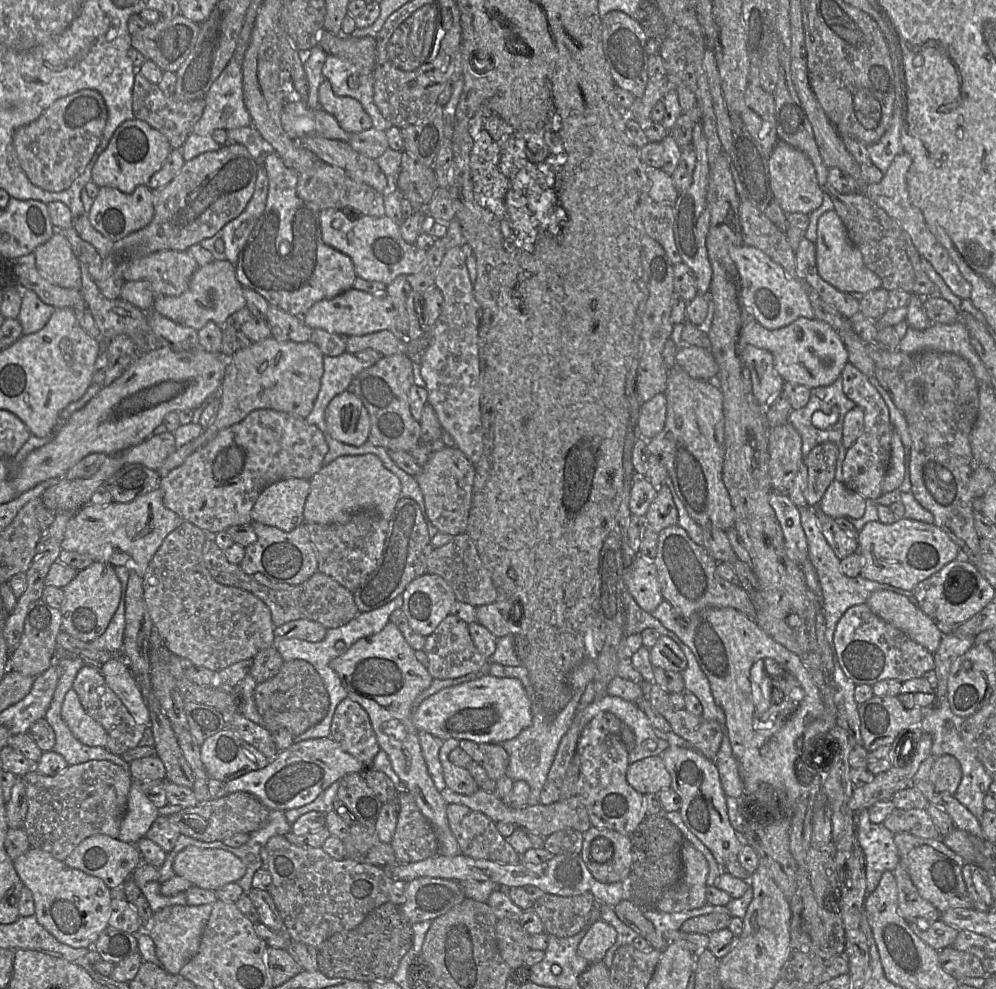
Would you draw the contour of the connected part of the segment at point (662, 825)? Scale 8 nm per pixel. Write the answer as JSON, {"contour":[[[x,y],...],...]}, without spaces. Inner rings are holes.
{"contour":[[[680,810],[647,815],[630,834],[630,838],[633,862],[627,879],[626,899],[642,910],[655,910],[658,900],[681,880],[681,853],[685,843],[690,842],[705,856],[709,867],[707,886],[714,885],[726,867],[716,861],[711,850],[686,826]]]}

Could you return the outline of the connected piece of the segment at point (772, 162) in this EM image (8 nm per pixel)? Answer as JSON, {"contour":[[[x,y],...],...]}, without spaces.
{"contour":[[[779,141],[768,157],[768,168],[771,190],[776,202],[786,214],[793,212],[811,214],[821,206],[825,193],[819,186],[811,160],[801,150]]]}

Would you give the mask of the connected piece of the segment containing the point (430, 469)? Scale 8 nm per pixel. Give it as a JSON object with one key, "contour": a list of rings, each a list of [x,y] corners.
{"contour":[[[445,446],[432,453],[420,473],[415,476],[424,497],[427,515],[438,532],[451,536],[465,533],[475,474],[475,465],[456,446]]]}

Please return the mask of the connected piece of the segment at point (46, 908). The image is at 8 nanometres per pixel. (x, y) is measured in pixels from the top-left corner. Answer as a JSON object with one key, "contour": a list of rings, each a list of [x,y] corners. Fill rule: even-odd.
{"contour":[[[32,847],[14,860],[14,866],[24,886],[33,894],[38,923],[63,944],[74,948],[93,948],[100,934],[109,926],[111,915],[111,889],[103,880],[71,868],[64,861]]]}

